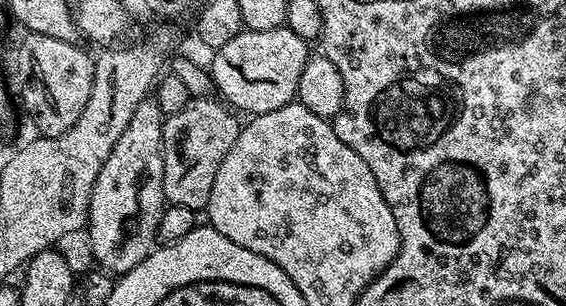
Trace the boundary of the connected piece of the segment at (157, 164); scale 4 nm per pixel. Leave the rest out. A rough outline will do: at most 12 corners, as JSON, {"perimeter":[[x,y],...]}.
{"perimeter":[[141,101],[104,159],[86,216],[97,268],[156,245],[164,114]]}

